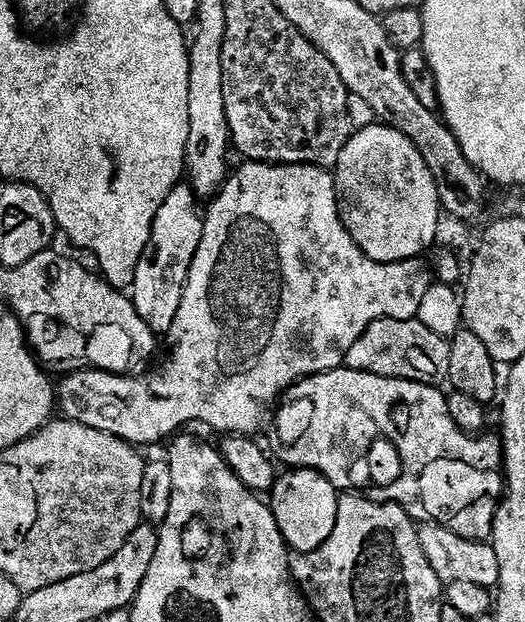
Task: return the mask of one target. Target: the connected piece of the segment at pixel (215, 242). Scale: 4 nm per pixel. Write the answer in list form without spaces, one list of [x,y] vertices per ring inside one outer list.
[[[257,162],[243,163],[243,168],[238,168],[229,173],[228,179],[222,185],[222,191],[217,196],[213,197],[210,208],[210,213],[205,213],[202,222],[202,237],[200,238],[200,246],[196,250],[196,258],[192,262],[192,270],[188,274],[188,282],[184,288],[184,298],[180,302],[180,310],[176,310],[176,322],[172,322],[168,333],[170,339],[170,361],[163,368],[158,368],[155,372],[150,372],[147,376],[142,376],[138,380],[138,385],[134,388],[134,376],[130,374],[119,374],[117,372],[103,372],[101,370],[82,370],[86,372],[74,372],[67,378],[63,384],[60,384],[60,391],[57,393],[56,400],[60,405],[60,412],[67,420],[75,420],[89,428],[95,428],[101,432],[107,432],[113,436],[118,436],[121,440],[125,440],[131,446],[143,446],[142,444],[158,444],[161,440],[169,441],[185,424],[190,424],[193,420],[199,420],[202,424],[207,424],[210,428],[215,428],[221,434],[237,434],[239,436],[248,436],[251,438],[257,437],[258,431],[265,424],[271,423],[272,417],[276,412],[276,401],[285,393],[287,388],[297,384],[300,380],[305,380],[308,376],[319,376],[321,372],[331,372],[333,368],[343,367],[346,363],[346,355],[348,350],[352,350],[352,346],[356,346],[356,338],[360,338],[360,334],[364,334],[364,330],[368,330],[368,326],[377,320],[412,320],[417,317],[420,310],[420,302],[424,302],[424,294],[428,294],[432,283],[431,265],[425,259],[415,258],[413,260],[397,260],[391,264],[381,264],[372,258],[368,258],[368,254],[364,254],[364,250],[360,250],[360,246],[352,238],[352,234],[348,234],[348,230],[344,226],[342,216],[338,212],[338,191],[334,185],[333,175],[327,169],[317,168],[314,164],[260,164]]]

